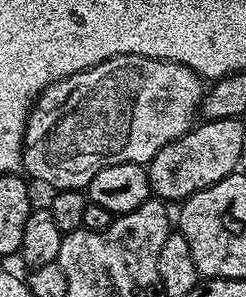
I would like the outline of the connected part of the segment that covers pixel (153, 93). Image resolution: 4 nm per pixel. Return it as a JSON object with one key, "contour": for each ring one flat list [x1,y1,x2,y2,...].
{"contour":[[118,55,112,59,105,60,101,65,73,73,68,79,62,79,46,87,37,100,37,109,32,110,31,114,28,115,27,128,23,134,22,170,32,180,34,180,33,178,40,179,41,182,48,183,51,189,55,191,78,191,86,189,93,181,93,177,97,177,97,173,101,173,103,167,121,165,122,163,142,163,146,165,150,163,151,158,162,147,169,145,174,139,181,137,186,131,196,126,197,116,199,115,199,102,203,100,204,90,204,80,196,75,194,71,190,71,185,65,170,63,164,59,150,59,140,55]]}

